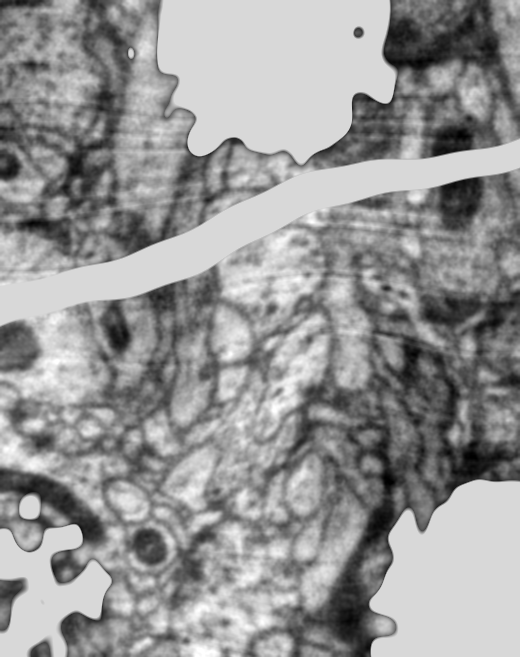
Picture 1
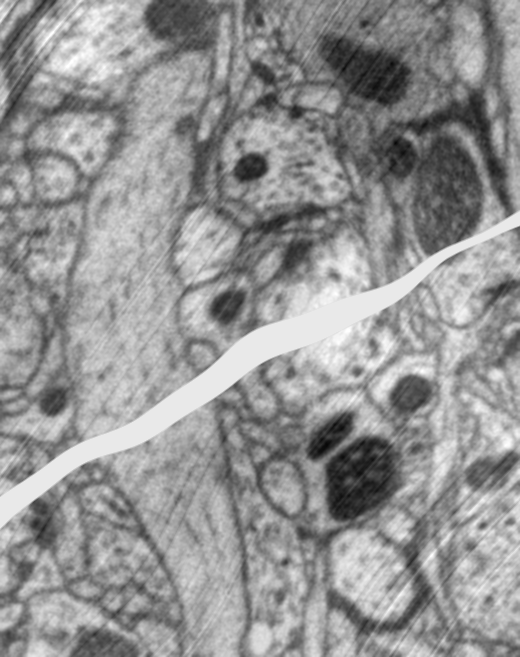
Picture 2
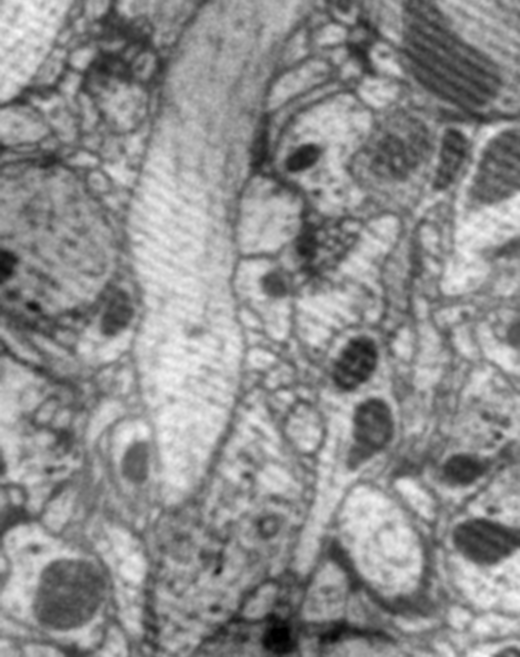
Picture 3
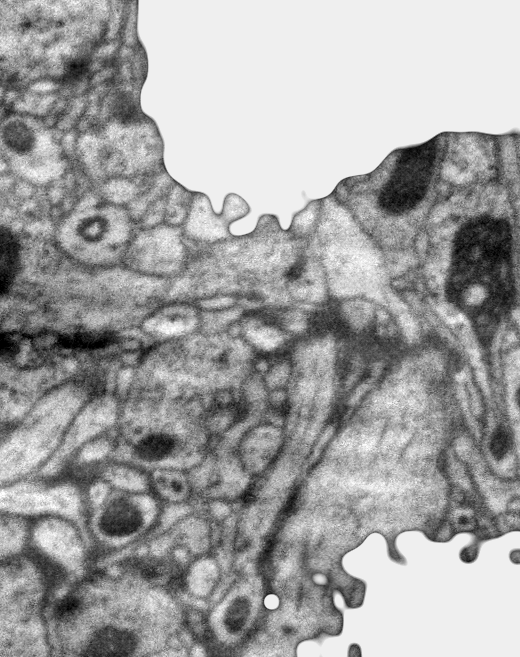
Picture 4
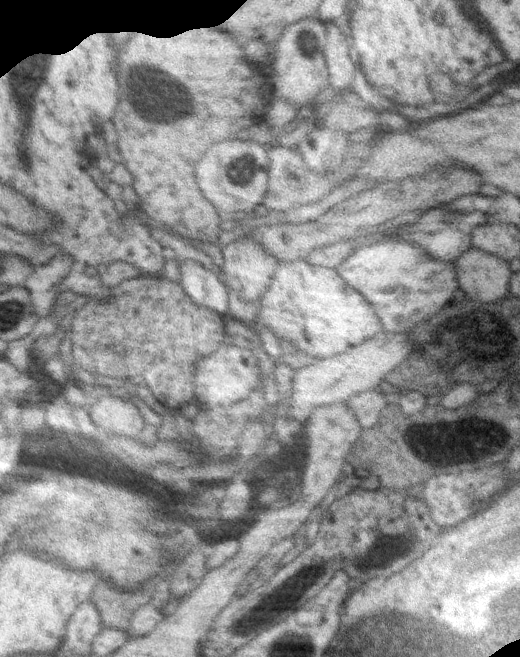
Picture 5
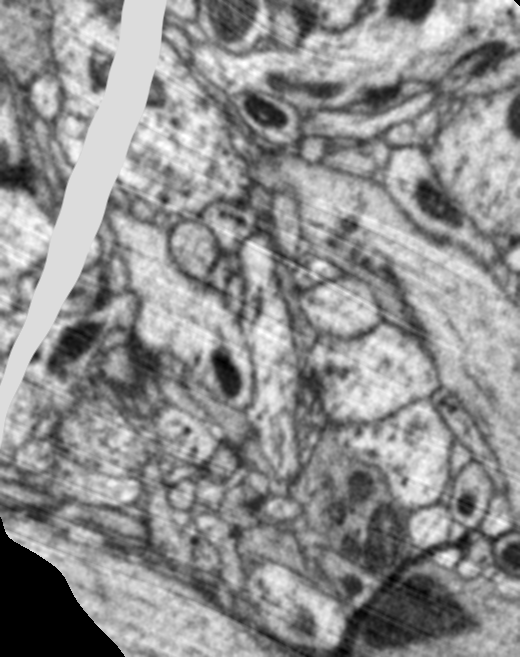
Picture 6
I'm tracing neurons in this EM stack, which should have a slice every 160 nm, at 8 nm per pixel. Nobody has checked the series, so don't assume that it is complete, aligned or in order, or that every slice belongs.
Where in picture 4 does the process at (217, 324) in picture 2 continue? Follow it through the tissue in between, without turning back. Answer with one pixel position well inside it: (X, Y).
(160, 252)

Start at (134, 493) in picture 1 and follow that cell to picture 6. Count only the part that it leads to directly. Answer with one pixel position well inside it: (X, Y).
(326, 123)

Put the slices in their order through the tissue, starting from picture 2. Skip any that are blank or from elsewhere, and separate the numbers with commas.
2, 3, 6, 1, 5, 4

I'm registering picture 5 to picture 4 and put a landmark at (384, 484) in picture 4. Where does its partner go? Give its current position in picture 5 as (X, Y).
(136, 545)

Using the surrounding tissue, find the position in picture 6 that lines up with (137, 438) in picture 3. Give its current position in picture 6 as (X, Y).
(295, 129)

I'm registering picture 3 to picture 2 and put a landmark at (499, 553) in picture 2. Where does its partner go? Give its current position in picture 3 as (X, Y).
(496, 536)

